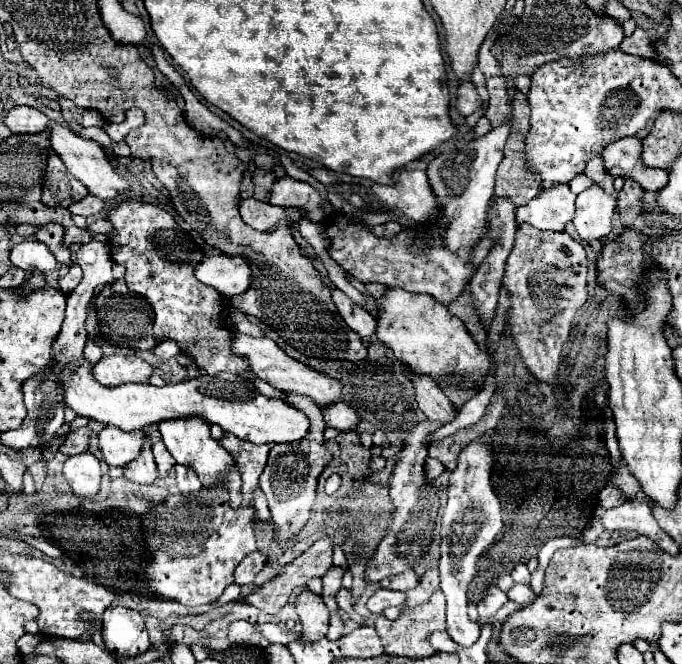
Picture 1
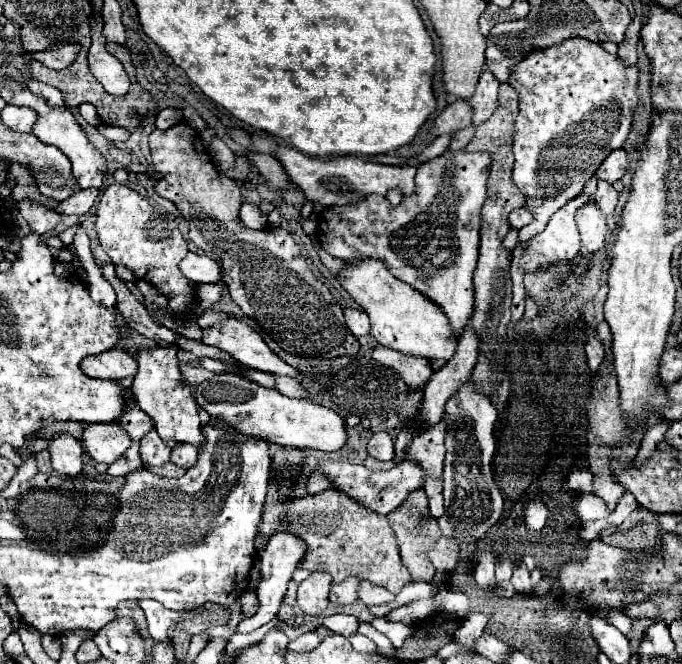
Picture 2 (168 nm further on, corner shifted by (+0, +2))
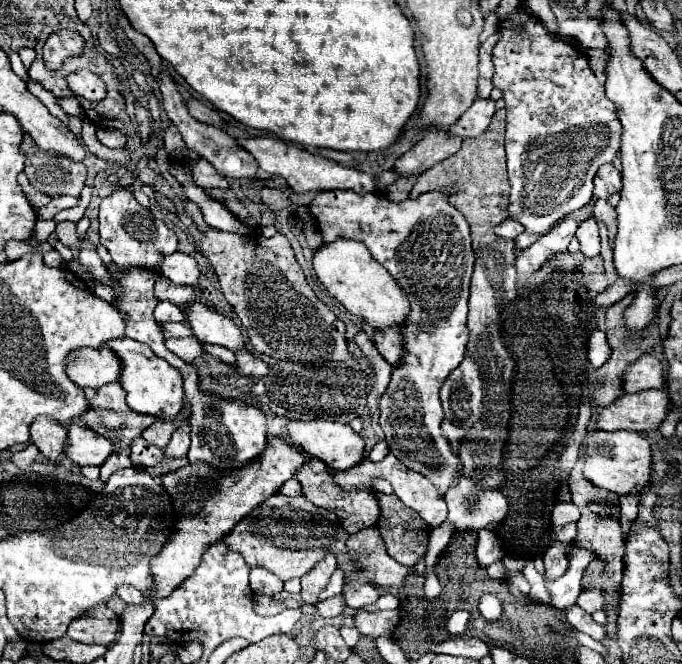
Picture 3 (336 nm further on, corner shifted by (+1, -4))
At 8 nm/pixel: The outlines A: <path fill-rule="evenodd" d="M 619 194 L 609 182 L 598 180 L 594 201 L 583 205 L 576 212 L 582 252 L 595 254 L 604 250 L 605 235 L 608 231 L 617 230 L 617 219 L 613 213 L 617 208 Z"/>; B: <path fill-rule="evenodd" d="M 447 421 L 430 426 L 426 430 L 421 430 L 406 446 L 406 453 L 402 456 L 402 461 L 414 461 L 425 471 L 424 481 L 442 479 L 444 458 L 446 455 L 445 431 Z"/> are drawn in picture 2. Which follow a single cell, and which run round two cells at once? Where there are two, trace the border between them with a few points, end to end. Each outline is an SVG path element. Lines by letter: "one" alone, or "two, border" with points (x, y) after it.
A: two, border (594, 200), (602, 211), (608, 230)
B: one

